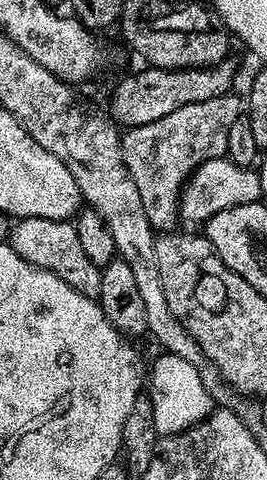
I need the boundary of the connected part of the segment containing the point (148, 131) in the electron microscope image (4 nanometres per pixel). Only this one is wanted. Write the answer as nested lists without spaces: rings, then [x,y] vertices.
[[[233,92],[225,93],[216,99],[204,99],[204,103],[188,103],[188,107],[180,107],[180,111],[172,111],[172,115],[164,115],[164,119],[156,119],[156,123],[144,123],[135,129],[127,128],[121,134],[122,158],[124,167],[128,167],[128,175],[132,183],[136,183],[136,191],[140,193],[140,203],[144,205],[144,215],[155,231],[170,231],[180,221],[179,197],[184,184],[189,181],[195,171],[206,161],[226,157],[228,147],[228,130],[232,123],[243,116],[244,101],[234,97]]]

